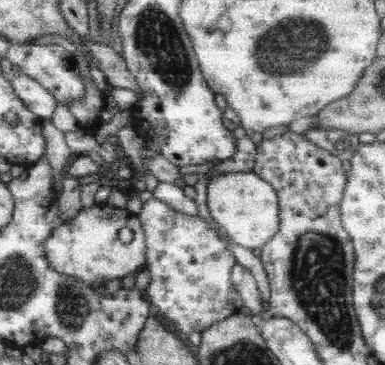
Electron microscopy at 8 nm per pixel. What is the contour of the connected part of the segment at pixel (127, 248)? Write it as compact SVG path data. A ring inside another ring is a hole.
M107 202L82 209L73 220L55 229L46 242L46 255L51 267L77 281L101 288L111 281L124 280L133 271L145 269L146 252L146 234L140 216L127 209L113 208ZM125 226L135 236L130 243L121 242L119 238L119 232Z

